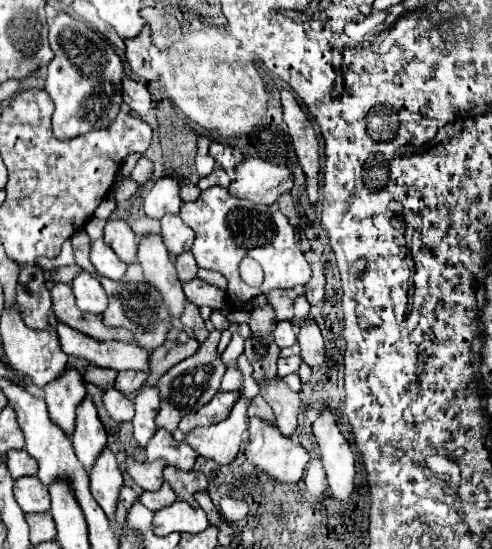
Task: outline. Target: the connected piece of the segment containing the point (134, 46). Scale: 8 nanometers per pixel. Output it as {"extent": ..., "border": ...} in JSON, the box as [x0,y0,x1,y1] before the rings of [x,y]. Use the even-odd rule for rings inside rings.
{"extent":[126,26,156,80],"border":[[[144,26],[144,30],[140,32],[138,38],[126,40],[126,60],[132,68],[132,72],[144,80],[156,80],[156,76],[150,68],[150,48],[152,48],[152,40],[150,40],[148,26]]]}

